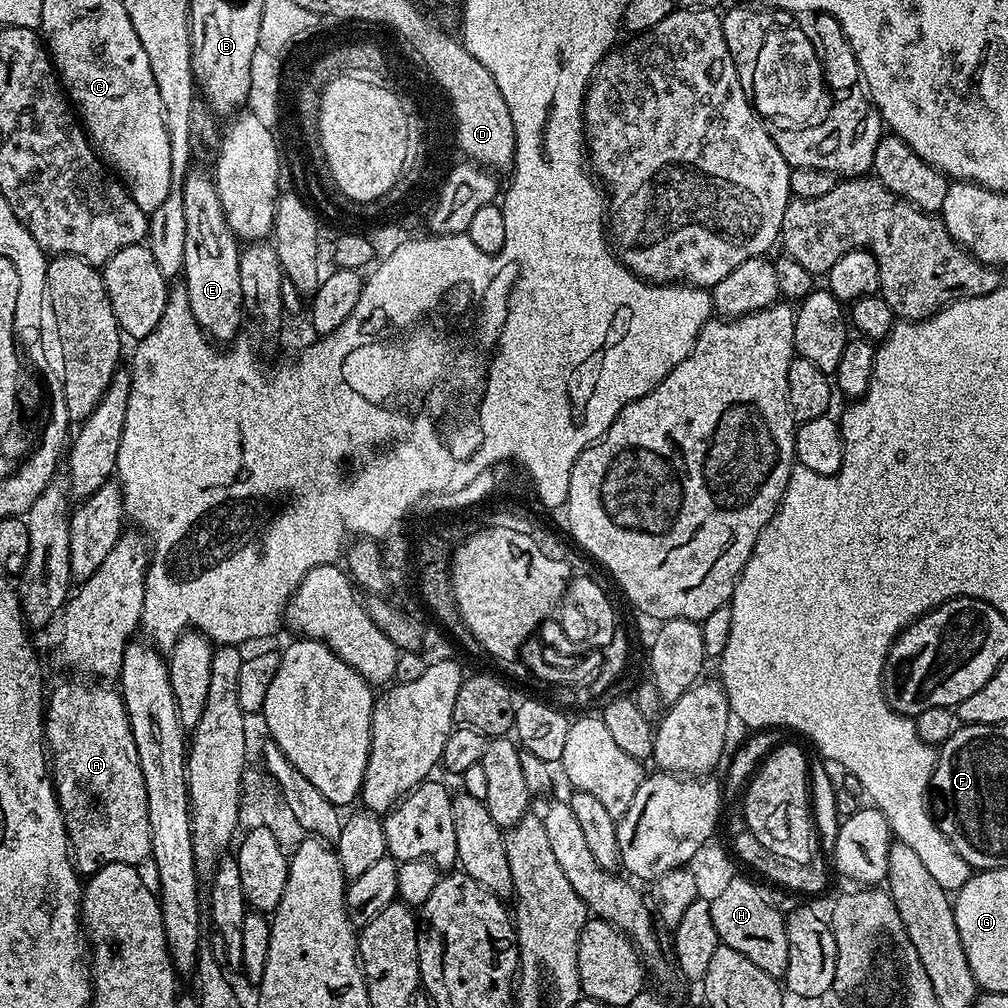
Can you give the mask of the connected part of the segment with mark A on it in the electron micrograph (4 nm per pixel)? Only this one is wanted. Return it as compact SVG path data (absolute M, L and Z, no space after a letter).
M72 678L76 680L64 680L56 689L51 689L46 700L46 711L44 713L44 743L50 753L50 775L56 790L56 799L60 801L60 811L64 814L64 824L68 828L68 846L70 859L80 874L91 874L97 872L107 864L130 864L137 865L143 860L149 859L152 854L150 846L150 814L146 814L146 782L142 778L142 766L138 762L138 750L134 746L134 734L130 728L124 699L115 687L107 688L104 682L89 682L84 678Z

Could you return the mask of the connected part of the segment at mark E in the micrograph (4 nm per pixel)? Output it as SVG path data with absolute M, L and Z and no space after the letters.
M200 166L193 167L184 179L186 254L182 283L188 295L190 310L205 336L216 342L232 342L237 339L236 331L240 323L246 320L239 278L242 244L226 222L213 175L203 170Z

